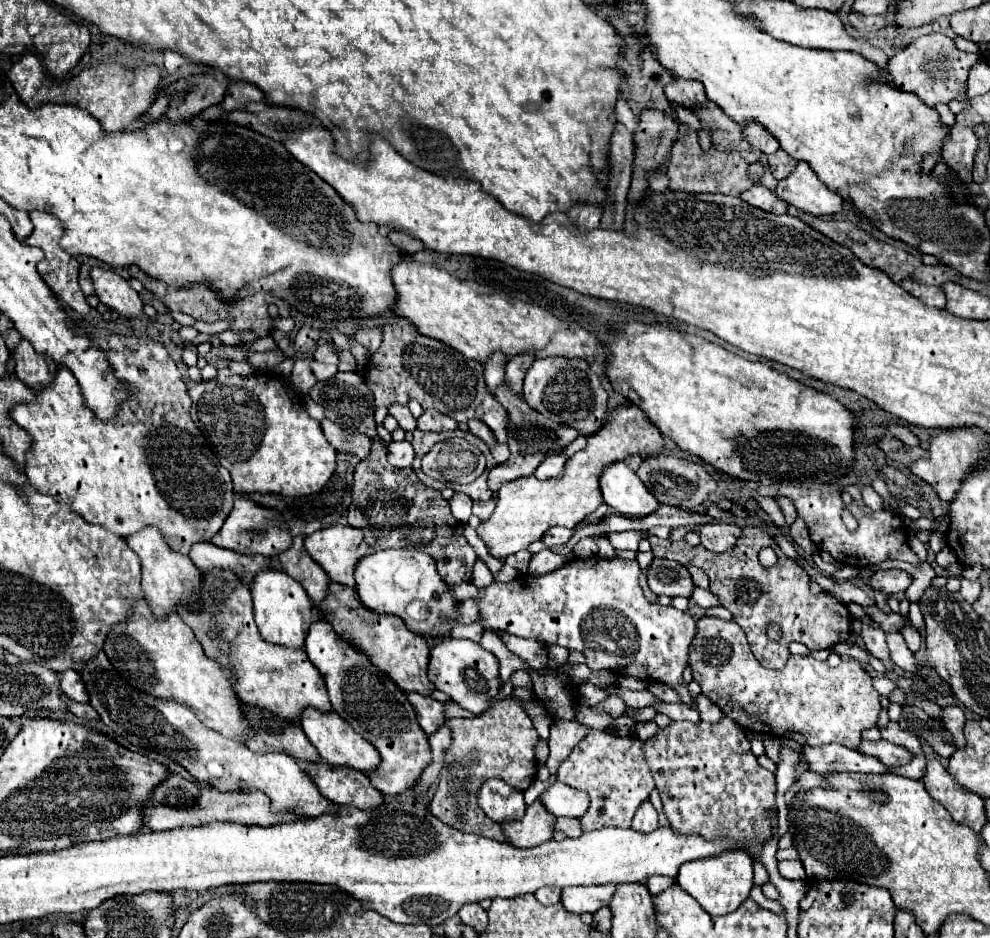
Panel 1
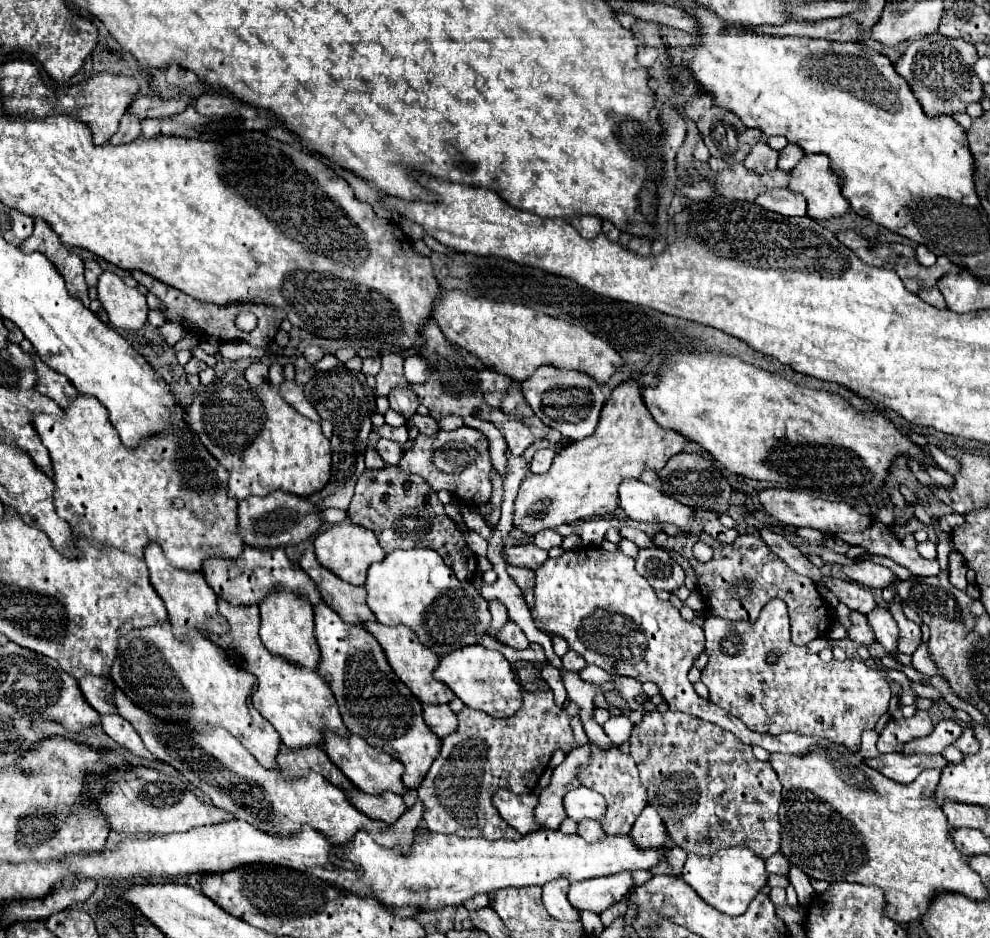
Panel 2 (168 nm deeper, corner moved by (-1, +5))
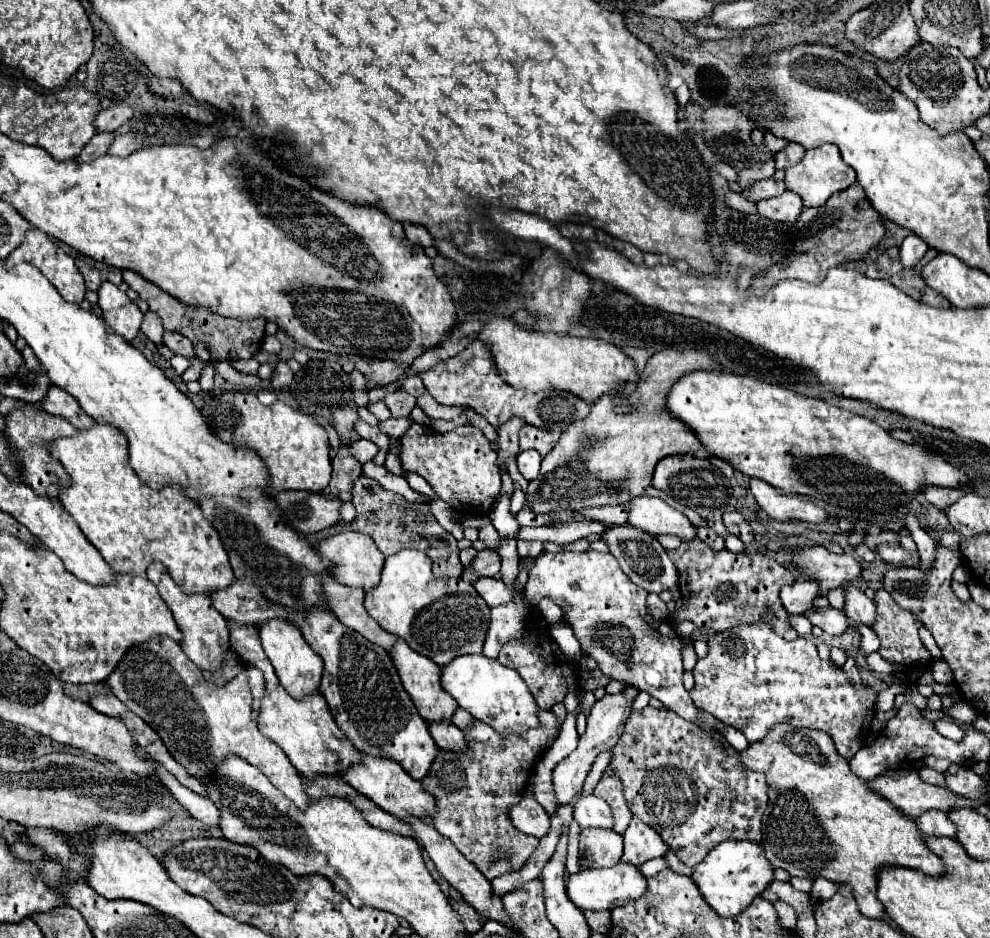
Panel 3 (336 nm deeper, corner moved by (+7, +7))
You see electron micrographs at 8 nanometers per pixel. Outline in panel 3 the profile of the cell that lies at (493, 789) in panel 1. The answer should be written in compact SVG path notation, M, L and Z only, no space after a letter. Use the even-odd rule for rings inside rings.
M523 795L523 799L509 809L509 819L525 835L543 837L549 831L549 815L533 795Z

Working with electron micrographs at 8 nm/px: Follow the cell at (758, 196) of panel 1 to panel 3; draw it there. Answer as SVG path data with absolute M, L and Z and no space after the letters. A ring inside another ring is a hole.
M785 191L779 197L757 201L759 215L769 217L773 221L781 221L781 223L795 223L797 217L801 215L801 211L803 211L801 197L797 197L797 193L793 193L793 191Z

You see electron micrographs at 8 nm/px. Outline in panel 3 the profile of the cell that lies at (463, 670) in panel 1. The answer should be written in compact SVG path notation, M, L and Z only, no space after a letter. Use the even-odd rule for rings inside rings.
M459 655L441 669L443 689L475 719L485 721L499 733L513 729L513 733L523 733L537 725L537 705L529 693L525 681L515 669L507 669L497 659L485 655Z

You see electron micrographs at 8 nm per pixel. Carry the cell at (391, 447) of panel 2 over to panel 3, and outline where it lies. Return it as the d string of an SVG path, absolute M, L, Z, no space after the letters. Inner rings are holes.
M359 439L359 441L351 443L351 453L353 453L353 457L357 457L359 463L371 461L377 455L377 451L379 451L379 447L367 439Z

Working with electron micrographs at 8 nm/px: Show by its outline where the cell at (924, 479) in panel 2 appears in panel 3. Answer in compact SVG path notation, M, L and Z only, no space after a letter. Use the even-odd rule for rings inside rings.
M925 487L923 489L923 497L939 509L945 509L945 505L951 505L953 501L957 501L961 493L965 493L965 489L961 487L959 489L949 489L949 487Z

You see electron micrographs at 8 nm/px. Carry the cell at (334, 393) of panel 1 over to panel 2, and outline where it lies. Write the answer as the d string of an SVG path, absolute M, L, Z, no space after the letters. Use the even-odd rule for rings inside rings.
M343 365L331 369L331 371L321 371L311 377L311 381L303 387L307 401L317 409L317 413L333 423L333 439L331 439L331 449L333 449L333 477L321 489L319 493L311 495L309 501L317 509L347 509L353 497L353 487L357 477L365 471L363 463L363 453L367 449L367 437L371 433L371 413L375 411L375 393L373 389L367 387L365 375L357 371L349 371Z

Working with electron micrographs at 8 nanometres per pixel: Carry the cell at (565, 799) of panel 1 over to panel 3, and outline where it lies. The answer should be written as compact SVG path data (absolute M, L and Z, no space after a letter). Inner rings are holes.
M579 793L577 801L573 803L573 819L581 827L605 827L605 829L613 827L609 805L595 795Z

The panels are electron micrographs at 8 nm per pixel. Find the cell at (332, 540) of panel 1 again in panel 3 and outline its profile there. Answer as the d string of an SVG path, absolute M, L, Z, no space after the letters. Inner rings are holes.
M343 529L327 539L323 539L317 547L317 553L323 559L329 559L333 563L331 567L331 575L335 581L341 581L349 587L361 587L361 589L371 589L377 585L381 569L383 569L383 553L377 549L377 545L373 545L371 537L365 537L363 533L355 533L351 529Z

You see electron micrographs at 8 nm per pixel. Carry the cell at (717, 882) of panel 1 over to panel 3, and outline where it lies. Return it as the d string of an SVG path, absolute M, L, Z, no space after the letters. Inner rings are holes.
M723 841L713 847L707 857L693 867L691 879L695 881L703 899L721 915L735 917L739 915L759 893L763 893L773 881L773 865L761 853L759 843L751 841Z

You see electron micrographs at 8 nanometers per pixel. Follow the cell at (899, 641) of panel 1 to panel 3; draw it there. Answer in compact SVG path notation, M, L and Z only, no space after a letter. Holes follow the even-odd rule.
M847 587L845 591L845 609L849 619L853 619L855 623L873 627L875 623L875 601L871 601L863 591L859 591L857 587Z

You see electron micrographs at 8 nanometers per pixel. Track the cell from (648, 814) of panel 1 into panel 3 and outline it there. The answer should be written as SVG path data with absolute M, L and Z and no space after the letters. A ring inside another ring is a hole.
M639 817L631 819L627 831L623 833L623 841L625 851L621 859L633 865L641 865L649 859L663 857L663 853L669 849L665 841L647 823L639 821Z

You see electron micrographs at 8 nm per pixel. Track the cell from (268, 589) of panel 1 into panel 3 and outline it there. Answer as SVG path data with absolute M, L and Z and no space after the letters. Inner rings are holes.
M269 619L263 625L259 625L259 635L261 635L265 655L269 657L281 685L285 687L285 691L291 697L301 699L301 697L319 689L319 681L321 681L321 673L323 673L323 661L307 645L307 641L303 639L303 635L295 623L291 623L287 619Z

